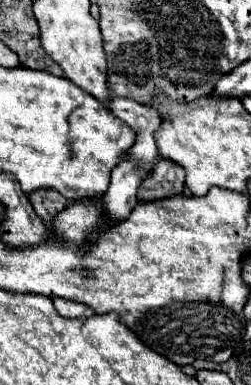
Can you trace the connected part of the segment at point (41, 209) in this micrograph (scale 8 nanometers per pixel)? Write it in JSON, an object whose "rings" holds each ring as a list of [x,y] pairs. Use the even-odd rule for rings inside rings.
{"rings":[[[39,189],[35,193],[29,195],[29,201],[35,209],[35,213],[45,221],[51,223],[55,219],[57,213],[61,213],[67,207],[67,199],[61,197],[59,193],[55,193],[53,189]]]}

